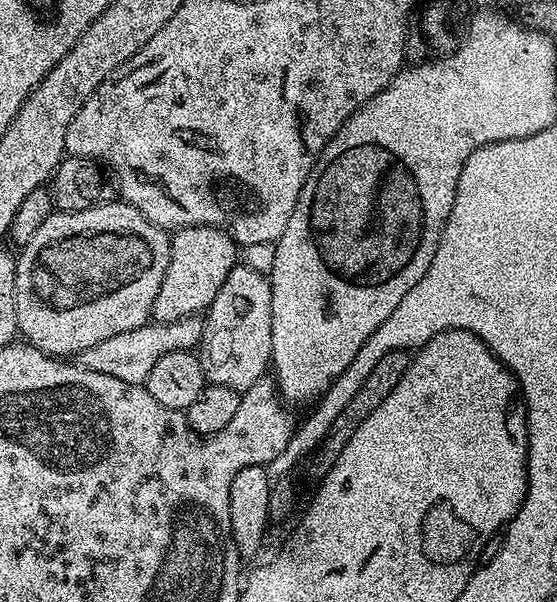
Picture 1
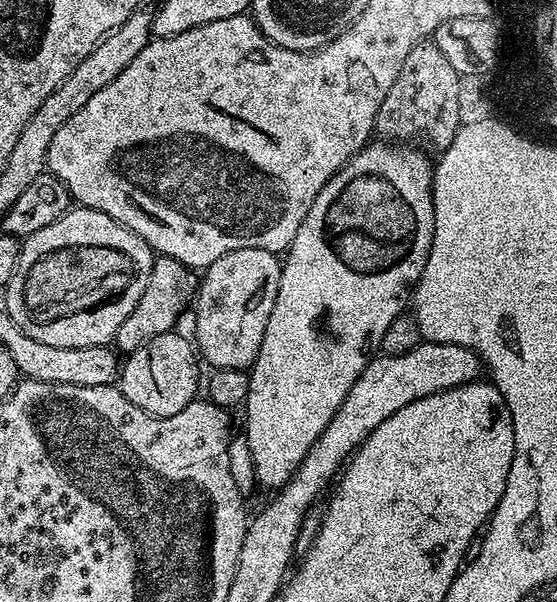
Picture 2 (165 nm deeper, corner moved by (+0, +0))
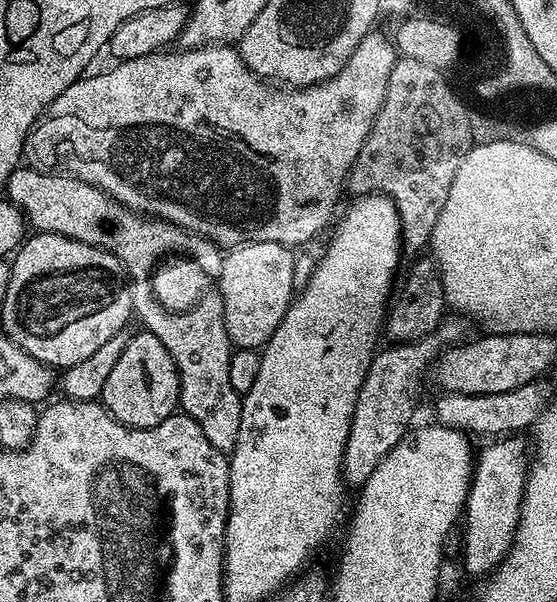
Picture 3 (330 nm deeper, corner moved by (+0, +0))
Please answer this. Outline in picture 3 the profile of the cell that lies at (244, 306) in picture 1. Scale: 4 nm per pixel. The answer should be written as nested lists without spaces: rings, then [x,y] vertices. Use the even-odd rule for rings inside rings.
[[[250,242],[223,253],[219,283],[222,314],[226,334],[236,348],[263,349],[274,330],[278,330],[278,322],[282,322],[292,304],[297,287],[296,260],[292,252],[289,245],[278,242]]]

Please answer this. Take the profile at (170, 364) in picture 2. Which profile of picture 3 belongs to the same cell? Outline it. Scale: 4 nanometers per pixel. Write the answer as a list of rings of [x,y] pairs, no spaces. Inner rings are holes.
[[[137,332],[137,336],[129,335],[122,358],[114,362],[114,370],[110,370],[110,378],[106,378],[100,400],[110,415],[127,428],[149,428],[158,426],[158,422],[177,411],[180,379],[174,358],[170,358],[170,350],[166,350],[152,332]]]

